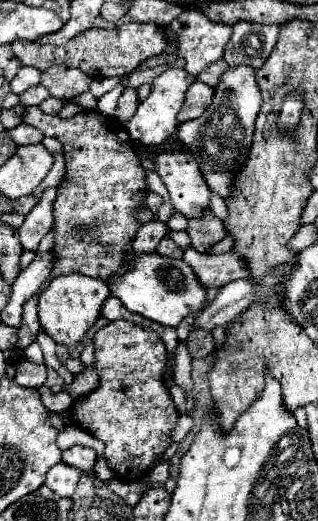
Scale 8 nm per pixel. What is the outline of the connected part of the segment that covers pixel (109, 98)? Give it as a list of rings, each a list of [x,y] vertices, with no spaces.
[[[120,84],[118,88],[114,88],[112,92],[104,94],[102,98],[99,99],[99,112],[106,116],[113,116],[115,113],[116,105],[120,94],[124,90],[124,84]]]

